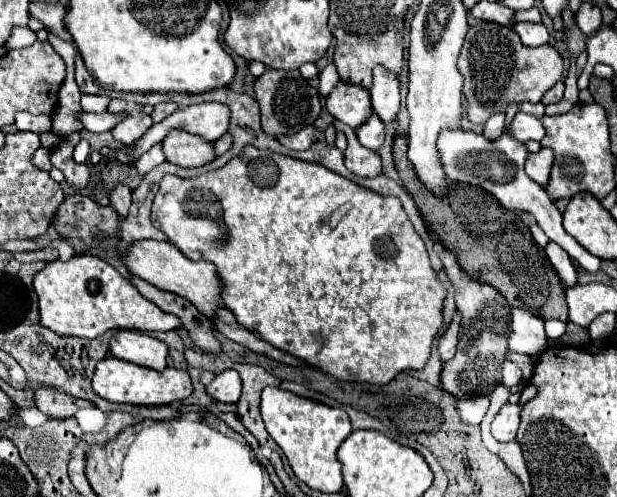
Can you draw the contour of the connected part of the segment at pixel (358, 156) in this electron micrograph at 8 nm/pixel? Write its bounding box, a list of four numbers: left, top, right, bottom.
[333,120,382,177]

